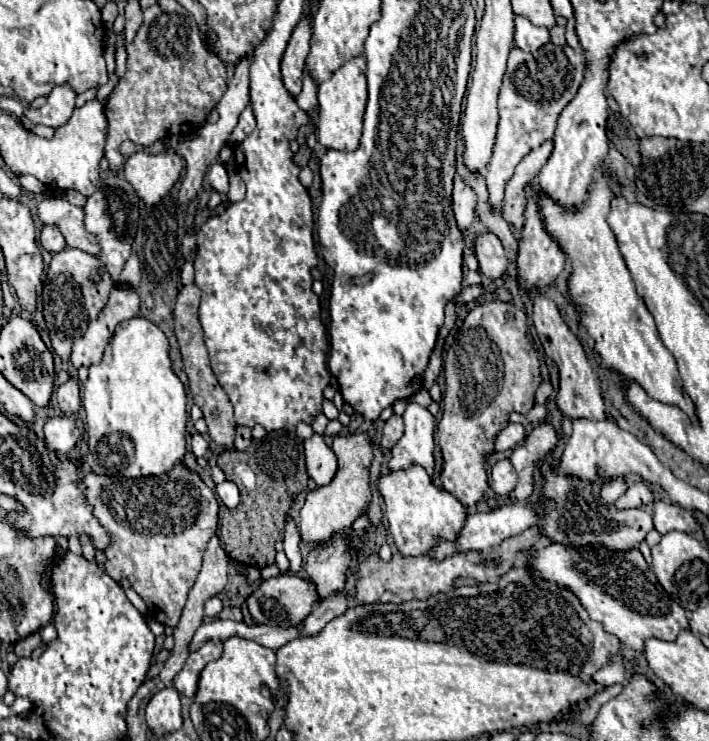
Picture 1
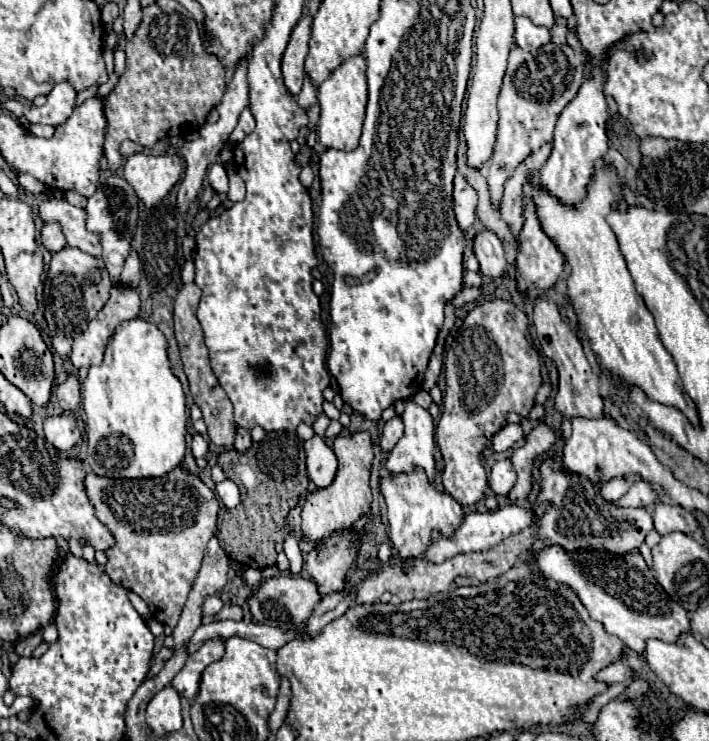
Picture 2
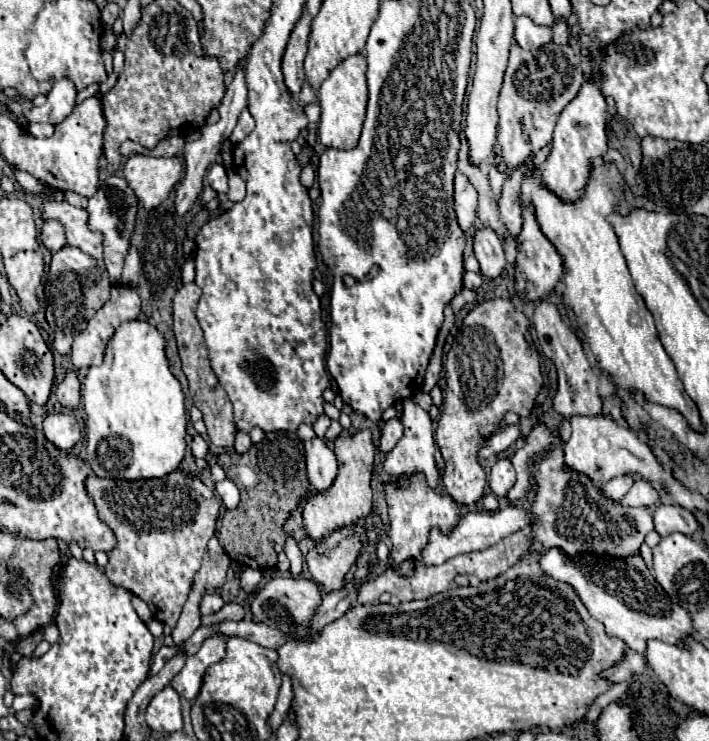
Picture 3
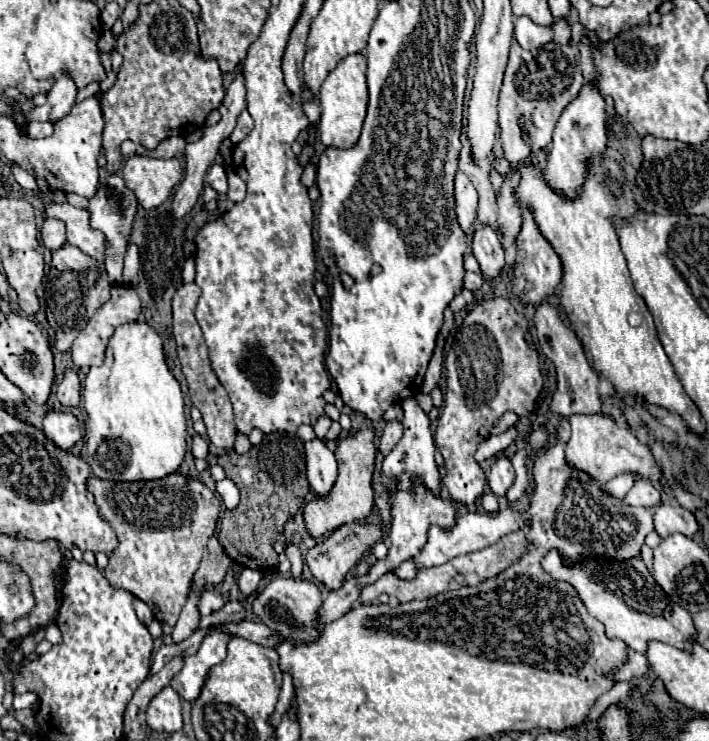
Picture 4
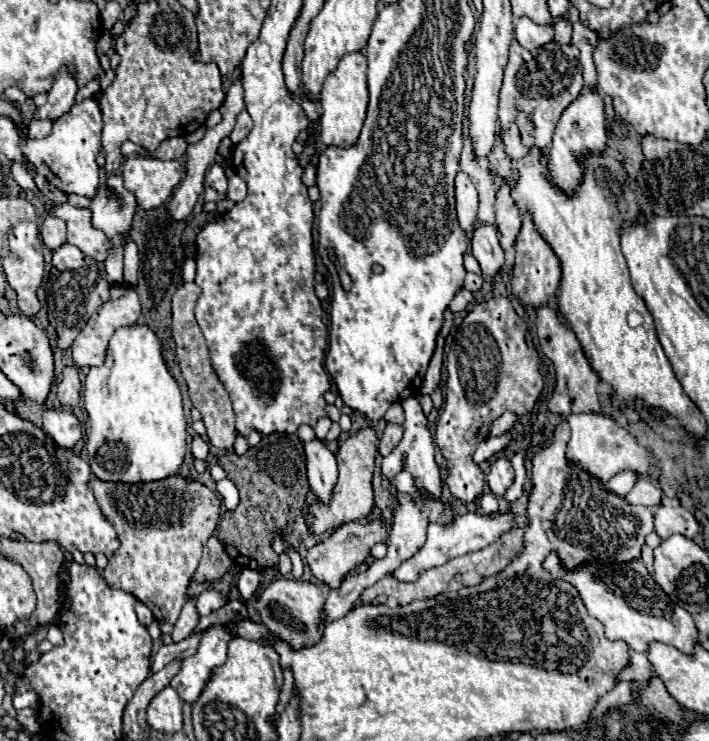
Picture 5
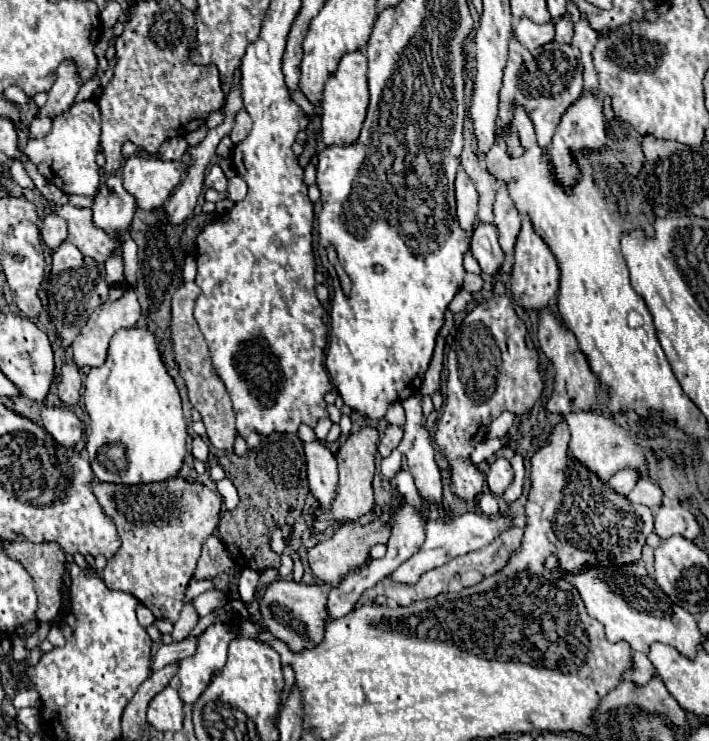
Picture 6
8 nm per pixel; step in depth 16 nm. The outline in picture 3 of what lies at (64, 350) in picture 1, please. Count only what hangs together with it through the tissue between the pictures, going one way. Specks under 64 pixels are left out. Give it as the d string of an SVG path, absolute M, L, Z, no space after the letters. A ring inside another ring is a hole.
M64 246L60 252L52 254L50 272L44 284L44 302L46 302L46 322L52 330L52 346L62 354L70 354L72 340L86 328L88 320L108 302L112 282L104 264L78 248Z

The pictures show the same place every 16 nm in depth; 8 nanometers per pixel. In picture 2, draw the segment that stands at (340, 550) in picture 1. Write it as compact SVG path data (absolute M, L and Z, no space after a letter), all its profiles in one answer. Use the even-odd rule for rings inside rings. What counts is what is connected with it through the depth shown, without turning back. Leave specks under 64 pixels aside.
M342 530L310 550L306 570L312 576L312 582L316 582L320 596L344 590L346 572L360 550L356 538L358 536L354 536L350 530Z

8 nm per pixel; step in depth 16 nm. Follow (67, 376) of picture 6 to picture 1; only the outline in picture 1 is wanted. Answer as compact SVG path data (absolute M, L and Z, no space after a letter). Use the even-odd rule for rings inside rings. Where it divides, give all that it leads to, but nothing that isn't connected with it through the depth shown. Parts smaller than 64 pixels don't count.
M70 378L66 384L58 386L56 390L56 398L58 398L58 406L64 414L78 414L80 410L80 386L76 378Z

